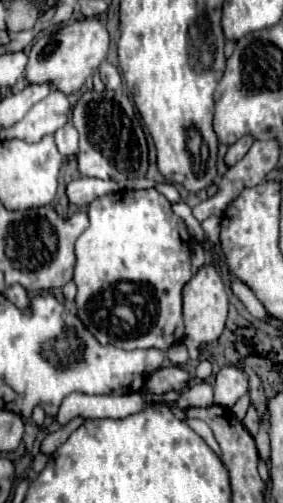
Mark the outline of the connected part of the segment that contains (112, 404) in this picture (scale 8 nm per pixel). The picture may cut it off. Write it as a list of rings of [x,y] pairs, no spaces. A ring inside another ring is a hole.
[[[139,392],[123,394],[123,396],[83,396],[83,394],[71,394],[63,400],[57,422],[67,424],[73,418],[125,418],[131,414],[141,412],[145,406],[145,400]]]

